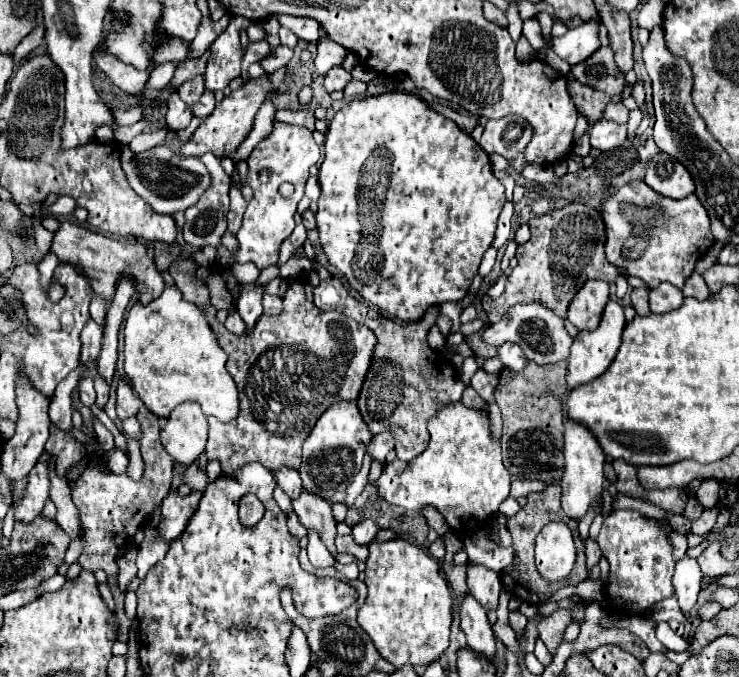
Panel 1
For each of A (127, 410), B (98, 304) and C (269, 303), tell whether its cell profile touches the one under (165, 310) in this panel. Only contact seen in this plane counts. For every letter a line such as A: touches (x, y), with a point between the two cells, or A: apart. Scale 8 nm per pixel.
A: touches (134, 390)
B: apart
C: apart

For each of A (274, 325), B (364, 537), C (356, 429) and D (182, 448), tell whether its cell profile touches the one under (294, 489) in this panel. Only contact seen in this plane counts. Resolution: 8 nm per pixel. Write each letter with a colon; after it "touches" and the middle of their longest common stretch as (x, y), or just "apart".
A: touches (285, 465)
B: apart
C: touches (300, 478)
D: apart

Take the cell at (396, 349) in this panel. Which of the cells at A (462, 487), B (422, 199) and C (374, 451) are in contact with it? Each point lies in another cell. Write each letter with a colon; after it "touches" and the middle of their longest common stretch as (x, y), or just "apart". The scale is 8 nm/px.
A: touches (428, 432)
B: touches (395, 317)
C: touches (391, 432)

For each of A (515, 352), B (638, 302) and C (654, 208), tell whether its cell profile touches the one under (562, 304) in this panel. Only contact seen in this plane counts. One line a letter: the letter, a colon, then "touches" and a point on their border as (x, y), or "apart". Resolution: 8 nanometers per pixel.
A: apart
B: apart
C: touches (604, 242)

